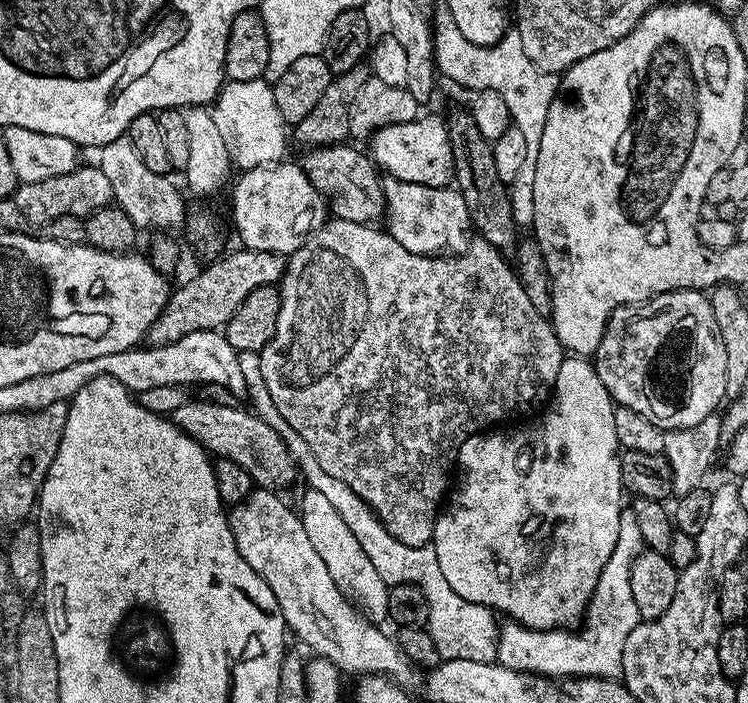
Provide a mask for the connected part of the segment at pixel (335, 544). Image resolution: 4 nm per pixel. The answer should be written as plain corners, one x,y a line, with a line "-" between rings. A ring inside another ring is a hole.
309,488
304,492
300,504
298,503
298,510
301,519
307,526
307,533
310,542
314,545
314,550
322,557
322,562
326,563
331,578
342,590
344,596
363,609
364,616
372,623
383,625
383,620
389,619
389,585
382,581
382,576
371,565
370,558
366,557
366,552
362,550
357,538
351,533
350,526
342,521
342,516
328,501
326,494

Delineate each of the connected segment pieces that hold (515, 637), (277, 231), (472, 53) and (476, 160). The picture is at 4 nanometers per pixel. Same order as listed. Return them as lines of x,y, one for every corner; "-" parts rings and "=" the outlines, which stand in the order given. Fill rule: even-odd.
631,510
621,511
614,554
610,554
610,558
606,560
606,566
602,568
602,574
598,578
598,586
594,586
594,594
588,603
582,627
579,630
534,630
527,628
525,624
505,623
500,630
496,651
499,663
519,672
549,678
601,676
607,680
620,680
624,674
622,650
626,650
626,638
630,638
630,633
642,622
633,591
630,590
630,574
634,560
645,548
635,514
=
279,162
263,165
260,168
252,168
241,171
240,177
231,185
232,188
232,220
236,223
236,232
240,235
239,243
250,250
262,250
263,252
278,252
291,254
297,252
305,240
325,223
324,208
326,212
326,197
314,187
310,178
305,174
299,163
286,164
=
447,10
431,21
432,50
436,53
436,71
441,77
449,76
456,84
467,90
494,90
502,94
506,106
510,109
515,128
522,130
522,139
526,141
526,154
529,161
538,158
538,146
542,142
542,130
546,130
546,114
550,110
552,100
560,91
561,77
554,72
543,72
530,58
526,58
526,50
522,50
522,42
515,31
504,33
502,39
488,48
478,46
466,38
462,38
462,30
454,26
454,18
=
467,110
450,113
446,116
446,123
452,147
454,184
459,188
462,198
466,198
473,229
481,239
490,242
490,246
494,246
498,251
514,253
518,241
518,225
514,218
509,185
504,184
502,178
498,178
498,170
494,166
492,141
482,138
472,113

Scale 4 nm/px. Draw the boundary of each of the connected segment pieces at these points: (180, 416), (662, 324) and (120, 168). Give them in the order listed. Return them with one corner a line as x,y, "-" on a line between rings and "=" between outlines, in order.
203,398
189,399
178,410
170,414
173,424
177,424
194,442
203,446
205,452
221,460
238,462
246,474
250,474
253,485
273,490
284,490
287,484
298,480
298,469
292,461
286,442
268,424
262,415
247,412
244,406
218,406
=
700,290
659,292
641,304
624,304
614,309
602,334
602,342
598,342
594,363
602,386
606,386
609,396
619,407
638,410
638,414
650,418
654,426
665,430
698,426
702,418
713,415
726,400
726,346
714,318
711,299
=
113,138
108,144
98,149
98,166
102,174
106,174
112,187
112,198
126,214
135,222
137,229
160,227
160,230
179,229
186,215
184,200
180,192
171,184
168,176
154,174
154,170
146,170
142,158
138,158
138,150
126,138

